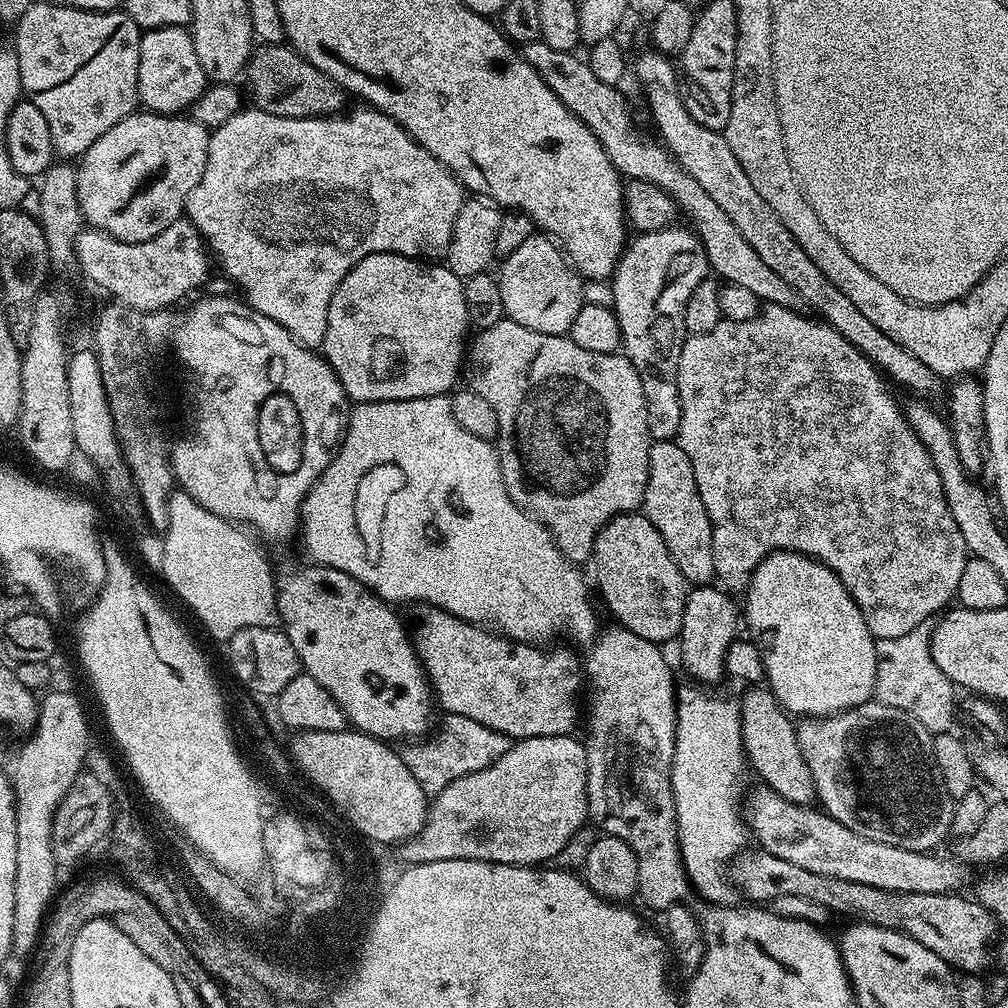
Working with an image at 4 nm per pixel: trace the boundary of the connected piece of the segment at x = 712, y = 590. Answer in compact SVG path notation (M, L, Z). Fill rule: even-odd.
M696 586L686 598L686 610L682 614L682 626L678 637L680 660L684 668L700 686L716 686L720 679L725 679L724 659L726 650L737 639L738 604L731 600L729 593L720 586Z

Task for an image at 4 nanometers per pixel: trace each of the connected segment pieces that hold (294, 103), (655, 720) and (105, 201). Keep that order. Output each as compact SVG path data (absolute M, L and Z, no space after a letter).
M269 44L253 51L246 69L247 76L248 88L252 91L251 103L266 114L282 118L335 116L345 111L344 103L350 100L349 93L334 82L334 78L284 44Z
M616 626L614 630L606 633L604 631L597 635L589 647L588 660L584 662L584 678L586 681L586 715L585 722L588 722L588 734L584 737L584 749L587 752L587 808L588 817L591 823L595 823L601 833L621 838L635 852L638 858L638 880L636 882L637 897L654 910L670 908L686 899L692 892L691 880L687 878L685 866L681 858L680 839L677 836L677 808L674 806L672 786L673 752L676 745L676 701L678 694L674 678L667 660L659 645L650 642L648 639L640 638L630 631Z
M147 110L132 112L126 118L122 118L122 122L110 126L110 130L106 130L106 134L102 134L102 138L98 138L98 142L94 142L94 146L90 146L90 150L86 150L75 165L78 206L83 216L83 223L88 228L97 228L99 232L105 232L108 236L113 236L121 242L146 242L150 238L162 234L162 230L166 230L166 226L170 226L175 220L181 219L185 215L190 190L194 190L194 186L198 186L198 182L202 178L202 170L206 170L209 135L210 130L206 126L194 122L187 115L160 116L156 112Z

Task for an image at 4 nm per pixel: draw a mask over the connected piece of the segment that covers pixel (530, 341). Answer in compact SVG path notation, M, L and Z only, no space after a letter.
M507 318L499 320L497 324L489 328L479 329L475 335L471 337L466 348L467 387L473 392L482 394L482 398L486 398L490 406L494 406L494 414L498 414L498 430L500 431L498 451L506 490L522 512L536 517L548 529L558 550L562 550L566 559L577 566L583 565L583 560L587 561L592 555L592 543L596 541L596 535L599 534L601 528L616 516L637 511L644 502L653 441L648 435L646 426L646 394L642 394L642 378L638 378L638 370L634 370L628 357L620 352L594 354L594 350L582 350L582 346L574 346L574 342L567 336L538 334L534 330L526 330L526 326L518 326L518 322Z

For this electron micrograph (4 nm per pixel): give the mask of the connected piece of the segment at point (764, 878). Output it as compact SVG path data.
M745 850L732 861L730 879L739 895L749 896L752 902L780 900L783 896L793 896L796 900L805 900L808 904L817 904L820 908L829 908L840 916L852 916L853 921L861 924L882 926L922 942L926 950L934 950L957 973L980 974L992 960L992 939L998 933L996 917L987 912L974 898L953 894L910 894L882 890L878 886L866 886L862 882L846 882L846 878L830 878L822 874L813 874L786 862L763 850Z

